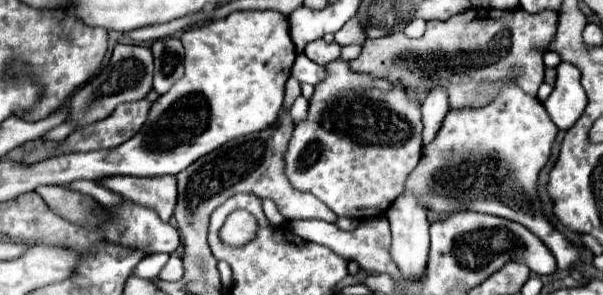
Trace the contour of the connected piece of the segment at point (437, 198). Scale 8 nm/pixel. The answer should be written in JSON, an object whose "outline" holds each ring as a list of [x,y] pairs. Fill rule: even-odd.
{"outline":[[[505,86],[495,102],[481,110],[449,110],[441,134],[407,178],[405,192],[417,194],[427,210],[439,214],[473,210],[519,222],[541,238],[557,258],[557,266],[567,270],[577,264],[579,252],[549,224],[537,196],[537,176],[551,156],[555,136],[557,126],[543,104],[517,86]]]}

